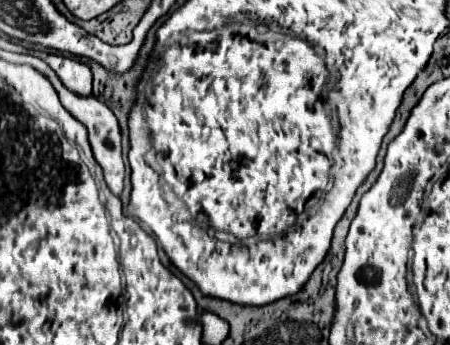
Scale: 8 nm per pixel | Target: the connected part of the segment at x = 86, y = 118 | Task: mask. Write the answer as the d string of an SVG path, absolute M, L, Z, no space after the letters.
M31 56L31 66L33 68L37 68L39 72L43 72L49 80L51 80L51 84L53 84L53 88L57 90L57 94L59 94L59 98L63 98L63 108L73 116L73 118L77 118L85 128L87 128L87 136L89 136L89 144L91 144L91 150L93 150L93 156L95 156L95 160L97 160L97 164L103 168L103 176L105 176L105 182L107 182L107 186L109 186L109 190L113 192L113 194L121 194L121 190L123 190L123 178L125 178L125 164L123 164L123 158L121 158L121 130L119 130L119 124L117 124L117 118L115 118L115 114L111 114L111 110L107 110L107 104L103 104L101 100L97 100L95 96L79 96L79 94L75 94L75 92L71 92L71 90L67 90L63 84L61 84L61 80L57 78L57 74L41 60L41 58L37 58L37 56Z

